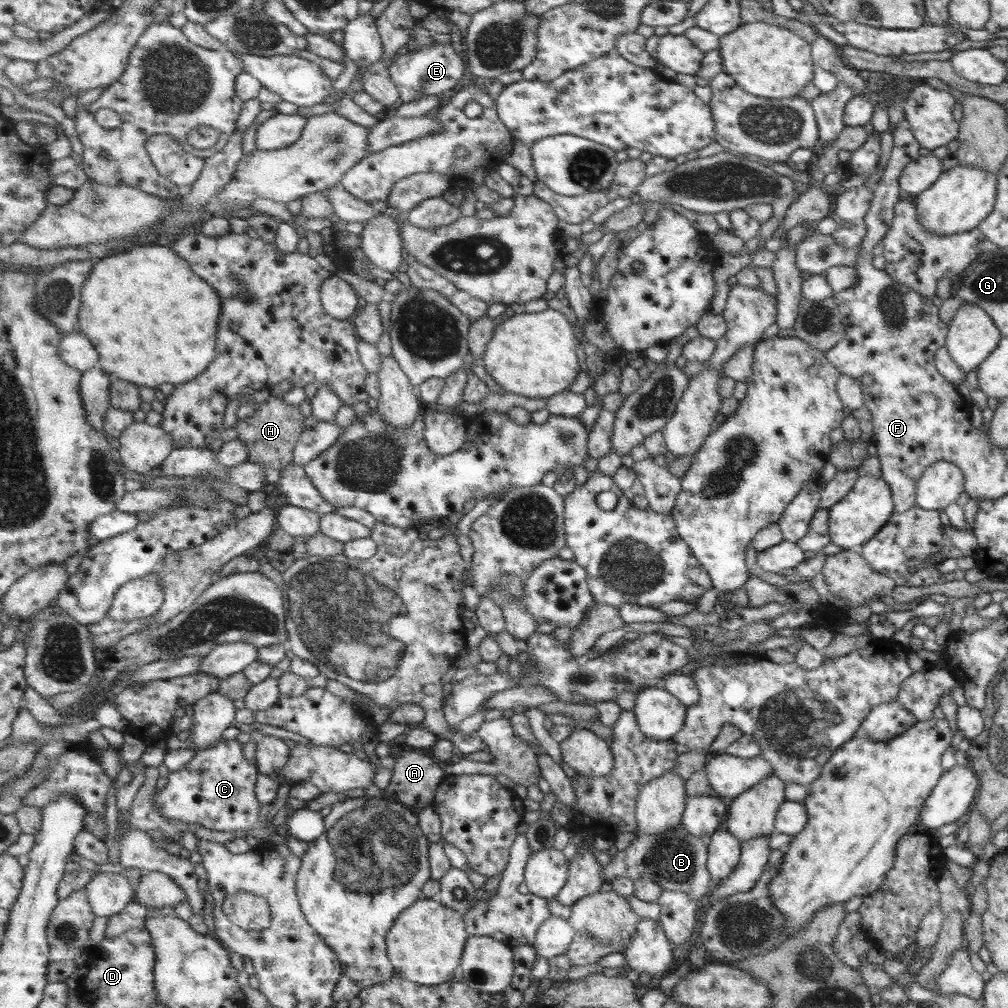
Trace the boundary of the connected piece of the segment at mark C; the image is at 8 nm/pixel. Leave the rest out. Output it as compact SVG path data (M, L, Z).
M219 740L219 746L196 751L187 766L177 772L170 771L168 783L155 795L155 808L159 802L162 816L210 830L258 833L261 804L255 794L255 784L259 773L258 763L247 760L245 746L239 740Z

